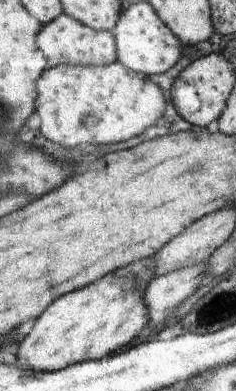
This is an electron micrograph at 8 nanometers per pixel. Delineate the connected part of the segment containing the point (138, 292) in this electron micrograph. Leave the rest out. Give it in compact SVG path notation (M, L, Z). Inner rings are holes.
M155 258L141 259L105 275L85 289L59 297L35 320L33 329L19 340L16 366L52 372L68 365L103 359L127 347L151 322L143 293L155 277Z

